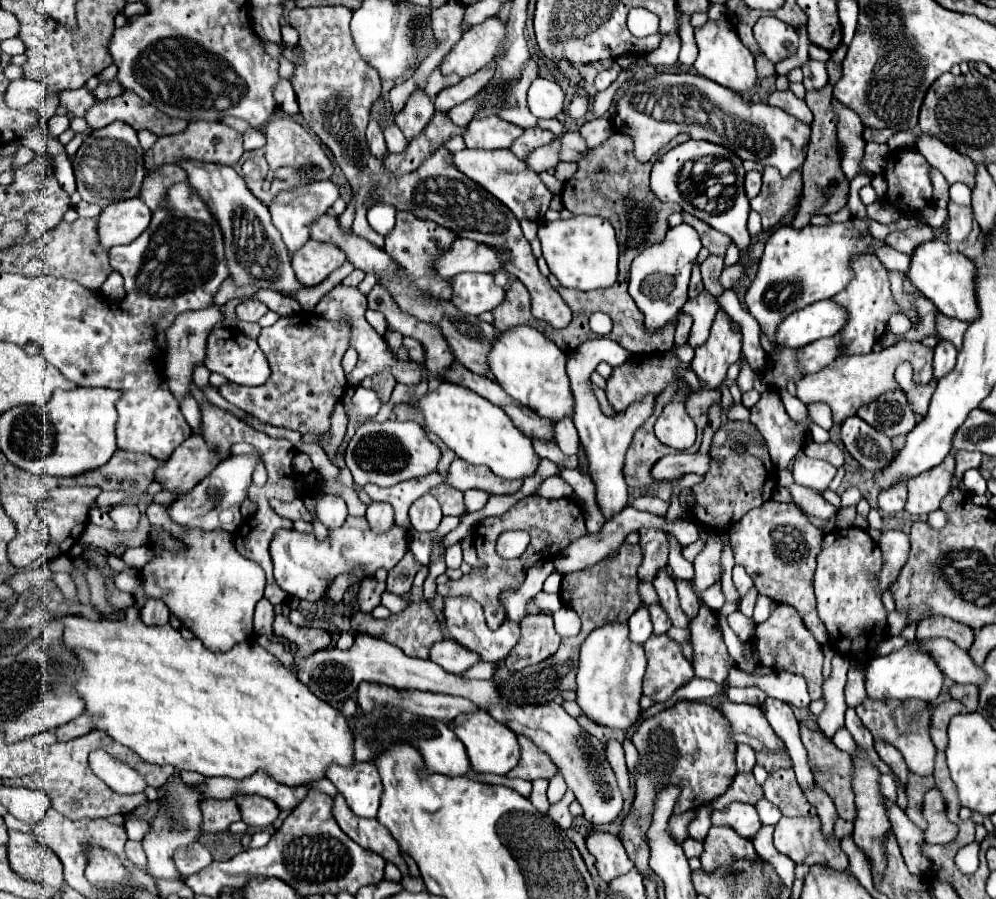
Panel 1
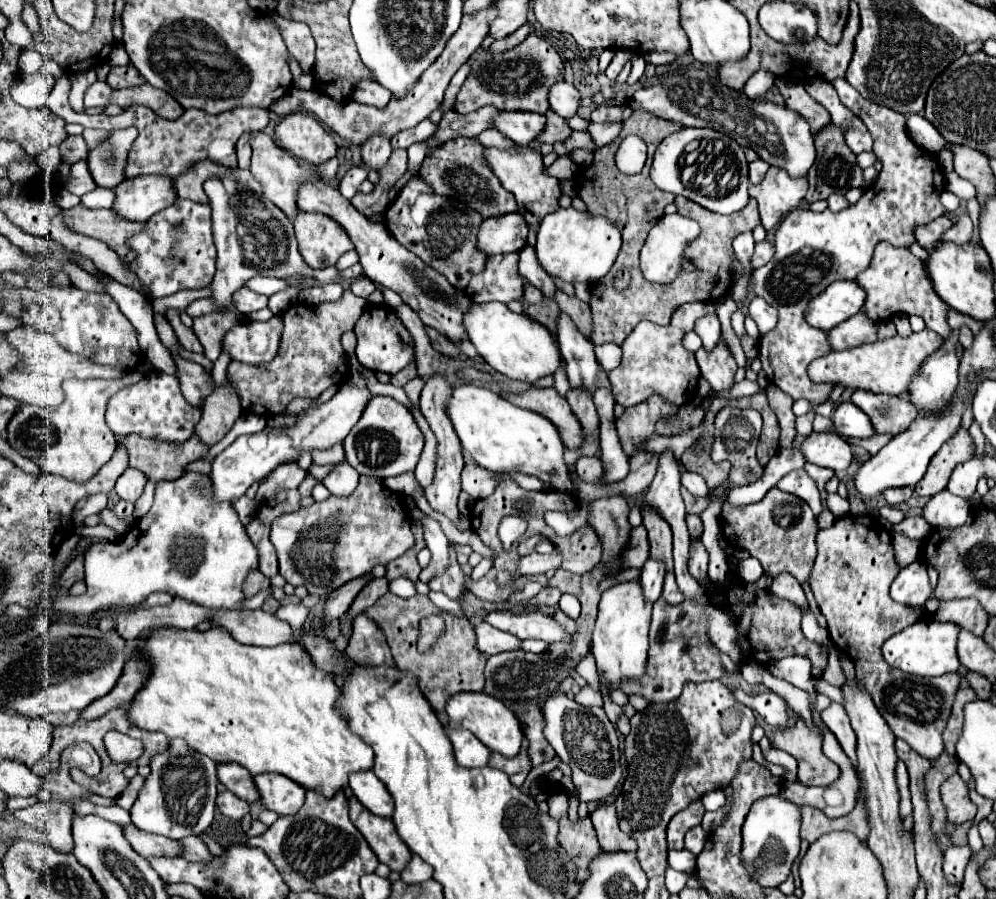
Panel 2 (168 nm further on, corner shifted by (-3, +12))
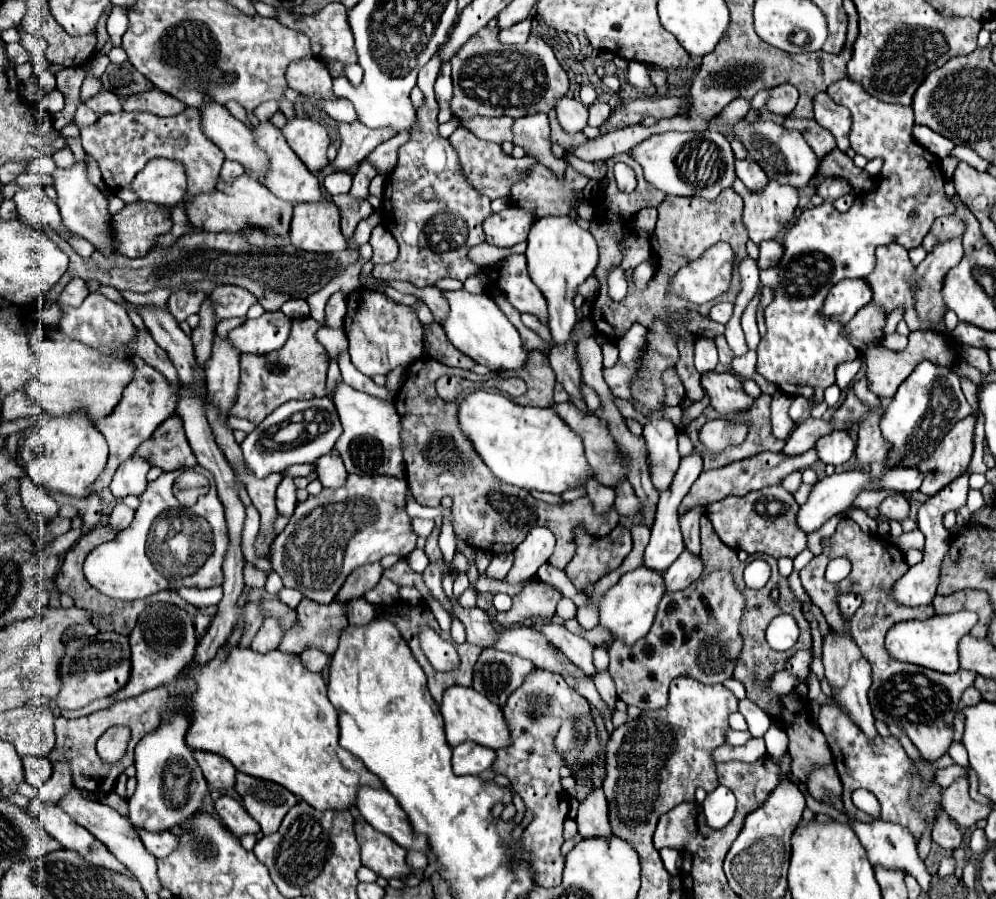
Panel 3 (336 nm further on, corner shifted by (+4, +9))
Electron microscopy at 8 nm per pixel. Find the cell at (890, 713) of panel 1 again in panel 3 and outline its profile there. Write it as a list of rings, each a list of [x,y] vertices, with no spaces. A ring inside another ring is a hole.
[[[846,517],[838,523],[836,533],[832,535],[832,547],[822,551],[820,555],[816,555],[800,571],[800,579],[802,579],[804,589],[810,595],[812,603],[818,605],[820,611],[824,613],[828,625],[836,631],[850,633],[856,639],[862,655],[870,661],[874,683],[872,683],[868,695],[870,695],[870,705],[872,705],[874,717],[884,723],[896,723],[896,725],[906,727],[908,737],[920,749],[920,753],[928,761],[936,761],[948,751],[948,747],[954,741],[954,715],[958,711],[960,697],[968,687],[974,685],[976,677],[972,671],[964,671],[964,669],[960,669],[952,675],[938,673],[938,671],[932,671],[932,669],[926,669],[920,665],[896,661],[888,655],[888,651],[884,647],[884,637],[894,623],[900,623],[904,619],[918,619],[918,617],[926,619],[926,617],[932,617],[932,613],[934,613],[932,605],[904,607],[892,599],[892,585],[906,571],[908,571],[908,563],[904,559],[904,553],[894,543],[884,541],[880,535],[862,533],[862,529],[852,519]],[[834,557],[846,557],[852,561],[850,575],[836,585],[832,585],[824,579],[826,565]],[[840,591],[862,595],[862,605],[858,607],[858,611],[854,613],[854,617],[850,621],[842,619],[840,609],[836,605],[836,595]]]

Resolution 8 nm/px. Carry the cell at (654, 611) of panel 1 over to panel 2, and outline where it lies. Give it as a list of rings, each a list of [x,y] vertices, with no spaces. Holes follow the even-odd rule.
[[[667,574],[667,576],[665,576],[665,584],[663,584],[663,594],[661,594],[661,598],[663,598],[667,604],[671,604],[671,606],[677,606],[677,604],[683,602],[683,594],[679,594],[679,588],[677,588],[677,584],[675,584],[675,576],[673,576],[673,574]]]

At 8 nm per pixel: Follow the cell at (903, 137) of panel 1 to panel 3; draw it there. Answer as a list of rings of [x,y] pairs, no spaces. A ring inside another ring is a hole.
[[[914,125],[912,135],[914,135],[914,139],[916,139],[922,147],[926,147],[932,155],[936,155],[936,157],[940,157],[940,159],[944,159],[944,157],[956,147],[952,141],[948,141],[946,137],[934,133],[934,131],[928,129],[928,127]]]

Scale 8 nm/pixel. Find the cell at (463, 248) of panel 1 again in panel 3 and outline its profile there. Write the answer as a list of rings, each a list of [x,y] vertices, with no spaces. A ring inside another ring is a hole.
[[[508,207],[502,211],[502,215],[494,213],[488,217],[488,221],[484,221],[486,241],[496,247],[512,247],[516,243],[522,243],[526,241],[528,231],[536,219],[538,217],[532,209],[520,207]]]

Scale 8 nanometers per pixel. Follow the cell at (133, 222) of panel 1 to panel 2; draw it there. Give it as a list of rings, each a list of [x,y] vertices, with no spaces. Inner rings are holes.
[[[137,176],[115,188],[113,212],[129,222],[147,222],[159,210],[175,202],[171,178]]]

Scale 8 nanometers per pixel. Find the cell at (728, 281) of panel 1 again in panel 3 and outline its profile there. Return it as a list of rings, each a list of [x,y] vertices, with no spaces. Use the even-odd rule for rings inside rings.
[[[772,239],[772,241],[764,241],[764,245],[760,245],[760,259],[758,259],[758,267],[760,269],[770,269],[774,267],[784,255],[784,247],[780,241]]]

